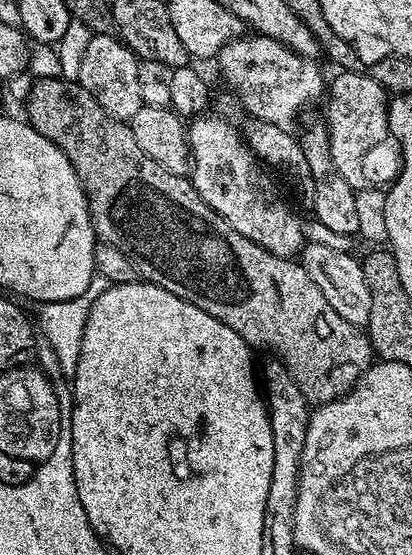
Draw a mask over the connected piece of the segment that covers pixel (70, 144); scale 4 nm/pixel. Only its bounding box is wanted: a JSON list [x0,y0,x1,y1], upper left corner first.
[26,77,374,404]

